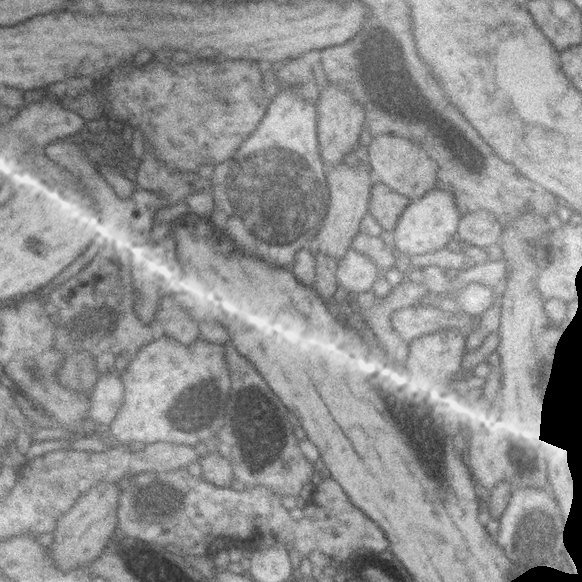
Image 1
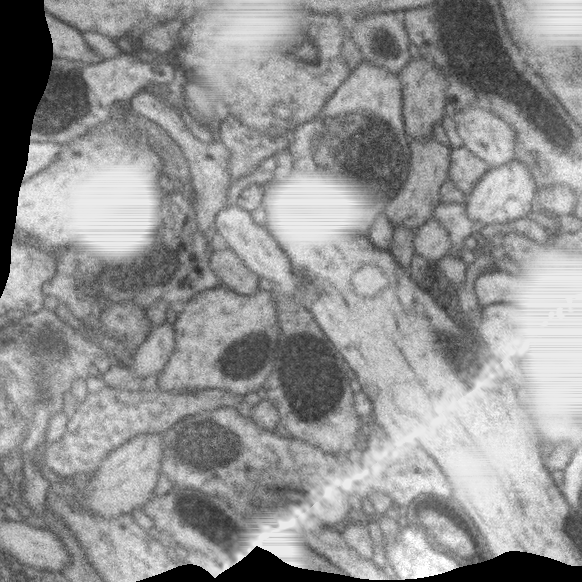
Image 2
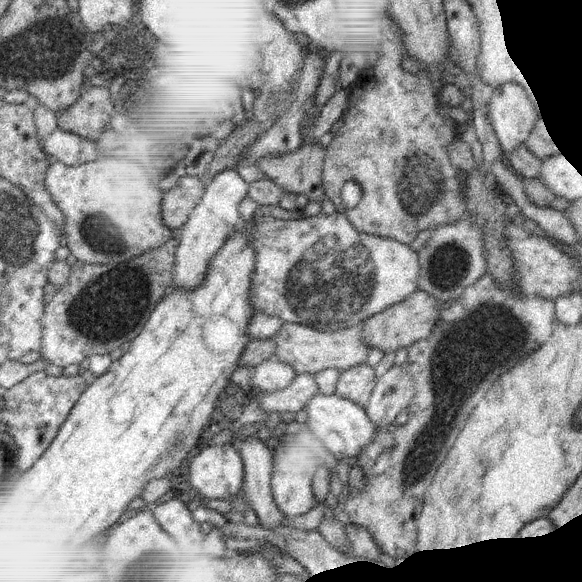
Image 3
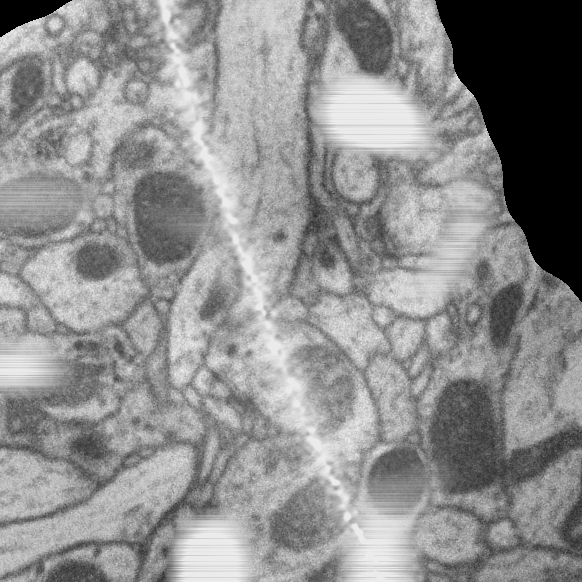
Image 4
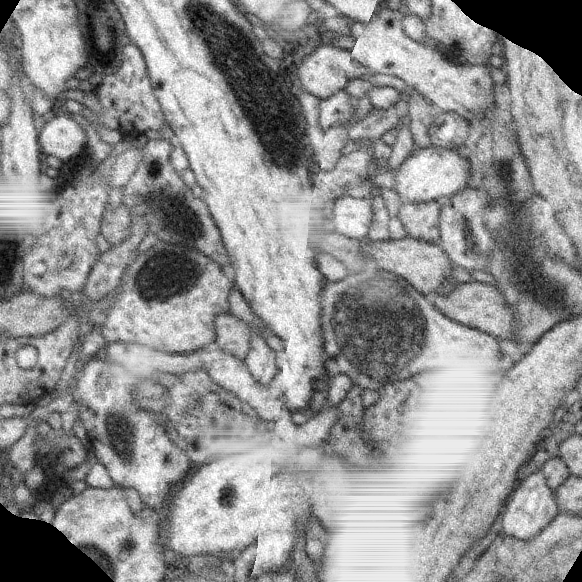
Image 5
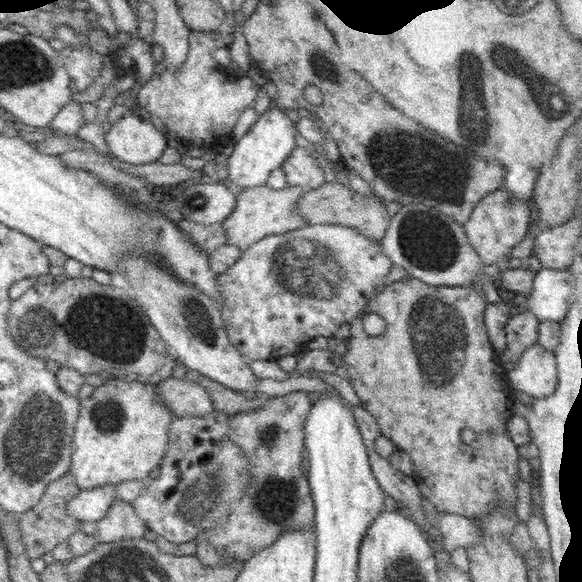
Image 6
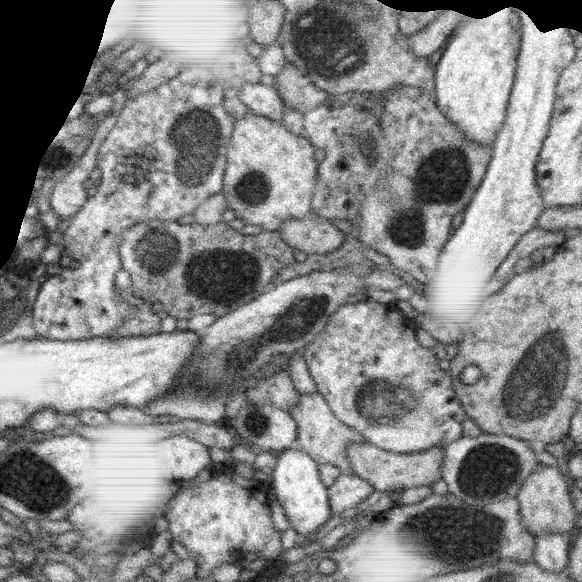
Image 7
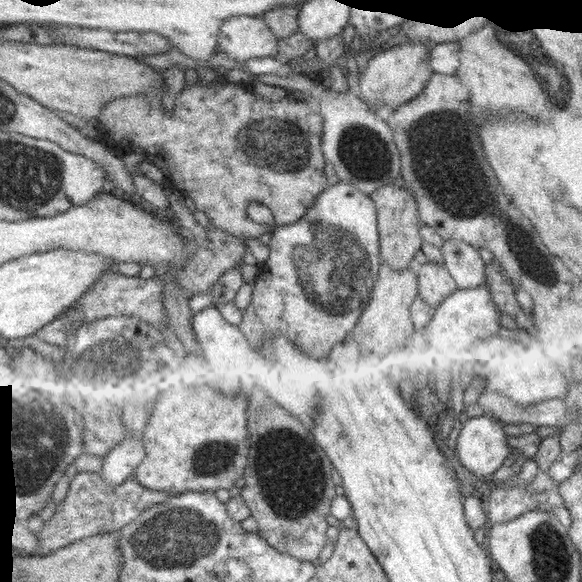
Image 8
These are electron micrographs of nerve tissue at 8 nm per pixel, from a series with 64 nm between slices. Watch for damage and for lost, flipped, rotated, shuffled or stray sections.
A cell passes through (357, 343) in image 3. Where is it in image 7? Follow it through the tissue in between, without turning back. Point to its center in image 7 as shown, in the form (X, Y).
(319, 435)

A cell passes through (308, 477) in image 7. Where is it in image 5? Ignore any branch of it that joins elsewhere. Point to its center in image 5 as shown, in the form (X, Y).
(434, 173)

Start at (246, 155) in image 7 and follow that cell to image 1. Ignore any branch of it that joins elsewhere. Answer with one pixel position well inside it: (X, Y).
(178, 394)

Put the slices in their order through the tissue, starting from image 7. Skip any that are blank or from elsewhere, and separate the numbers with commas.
7, 6, 4, 8, 3, 2, 1, 5

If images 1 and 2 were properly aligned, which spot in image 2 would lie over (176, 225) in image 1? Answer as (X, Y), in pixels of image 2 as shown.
(256, 179)

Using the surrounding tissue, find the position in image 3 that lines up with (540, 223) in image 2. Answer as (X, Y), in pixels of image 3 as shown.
(330, 472)

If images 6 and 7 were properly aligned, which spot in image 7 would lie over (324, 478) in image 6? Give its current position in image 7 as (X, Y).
(479, 213)

